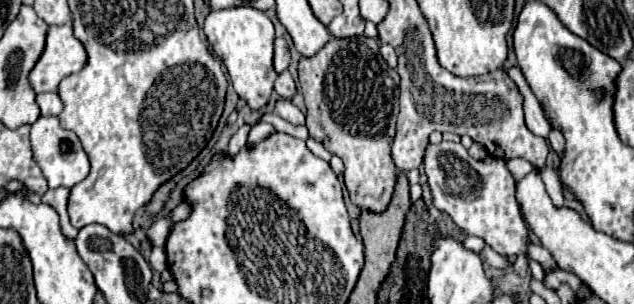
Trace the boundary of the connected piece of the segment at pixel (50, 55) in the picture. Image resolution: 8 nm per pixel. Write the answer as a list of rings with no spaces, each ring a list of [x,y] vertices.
[[[72,22],[64,26],[50,26],[46,50],[30,72],[32,88],[40,92],[56,92],[64,76],[80,72],[86,66],[86,50],[72,32]]]

